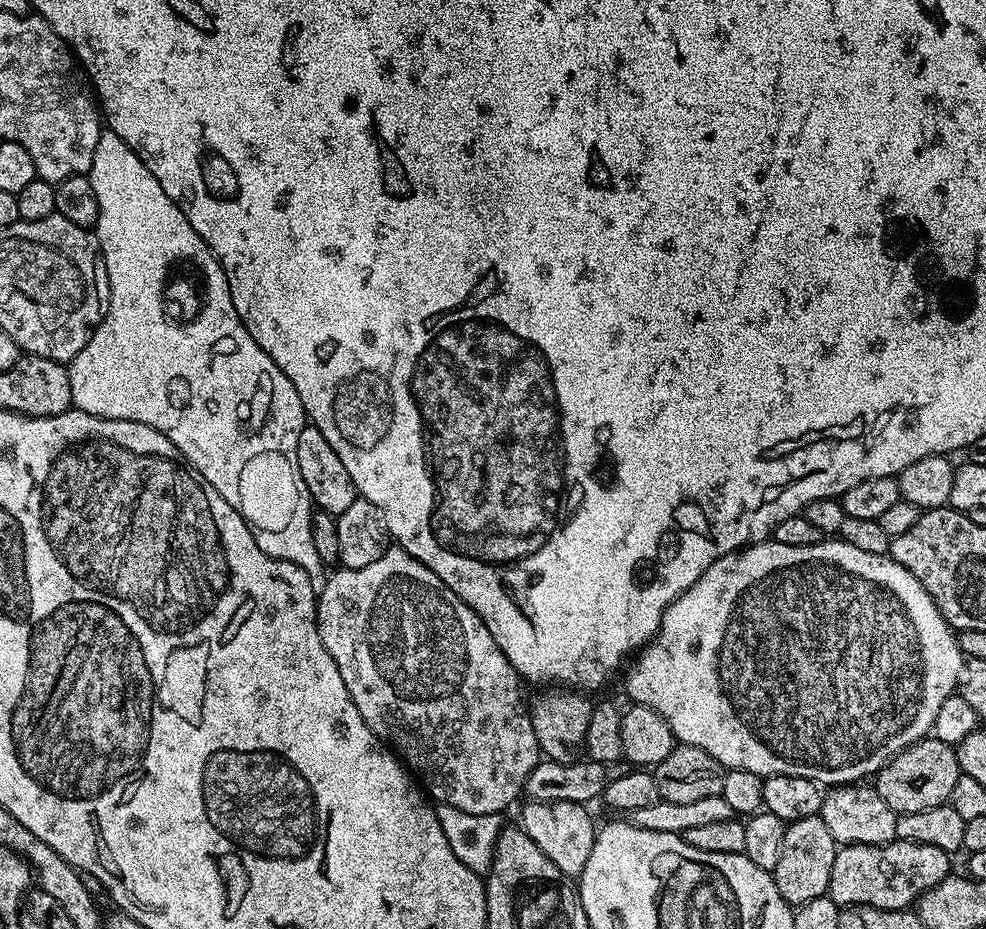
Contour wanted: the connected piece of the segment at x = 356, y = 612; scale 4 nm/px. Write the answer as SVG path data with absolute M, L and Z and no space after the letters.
M389 546L382 558L370 562L370 566L362 566L362 570L340 568L333 576L331 573L325 579L323 588L319 589L316 625L322 638L322 646L330 650L330 658L334 658L334 666L338 666L338 674L342 674L346 690L350 690L350 698L354 706L358 706L358 714L362 714L366 726L370 726L377 738L395 749L399 759L407 765L413 777L422 785L423 791L433 801L449 804L466 814L500 814L503 813L503 808L508 808L515 802L516 795L521 795L529 774L542 759L538 738L534 738L531 715L526 711L525 705L524 708L520 705L521 677L516 675L475 610L462 602L462 598L458 598L458 594L454 594L454 590L450 590L450 586L446 586L446 582L438 578L438 574L434 574L434 570L422 566L422 562L406 554L406 550L399 546Z

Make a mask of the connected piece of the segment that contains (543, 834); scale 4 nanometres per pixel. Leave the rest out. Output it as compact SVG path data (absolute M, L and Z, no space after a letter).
M534 800L525 805L520 812L519 827L530 838L534 838L538 850L542 850L542 854L546 854L546 858L550 858L550 862L554 862L554 866L558 866L564 876L579 877L586 866L586 858L590 858L590 850L598 831L597 825L592 825L592 816L587 812L589 809L582 804L557 800L551 800L548 804Z

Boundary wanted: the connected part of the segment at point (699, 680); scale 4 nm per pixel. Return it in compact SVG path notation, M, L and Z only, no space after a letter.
M769 538L718 558L694 586L665 610L660 629L640 649L635 660L636 664L627 665L628 673L624 676L629 701L645 704L662 714L679 743L706 750L725 770L741 768L762 777L810 778L821 786L852 786L867 781L864 780L867 776L875 777L903 748L925 739L933 731L938 710L957 691L966 663L957 633L910 570L894 562L891 555L866 554L839 538L826 538L814 546L782 546L782 542Z

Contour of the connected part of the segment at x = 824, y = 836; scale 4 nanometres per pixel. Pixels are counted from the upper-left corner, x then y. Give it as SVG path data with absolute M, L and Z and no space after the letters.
M820 815L791 821L785 827L778 866L771 874L778 886L778 894L782 894L786 903L793 906L808 904L827 893L837 847L836 839L830 834L830 826L826 826Z

